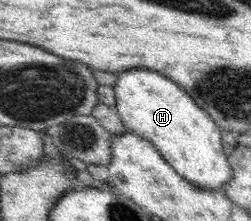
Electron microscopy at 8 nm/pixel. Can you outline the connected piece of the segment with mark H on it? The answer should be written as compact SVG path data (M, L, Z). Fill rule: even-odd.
M139 68L118 73L113 87L115 107L122 117L126 130L148 139L162 153L162 157L168 161L168 164L174 167L187 182L192 182L193 185L204 187L204 189L222 189L224 183L232 180L234 171L223 151L222 135L224 131L214 122L208 111L201 109L192 95L182 89L178 83L165 77L164 74L148 68Z

